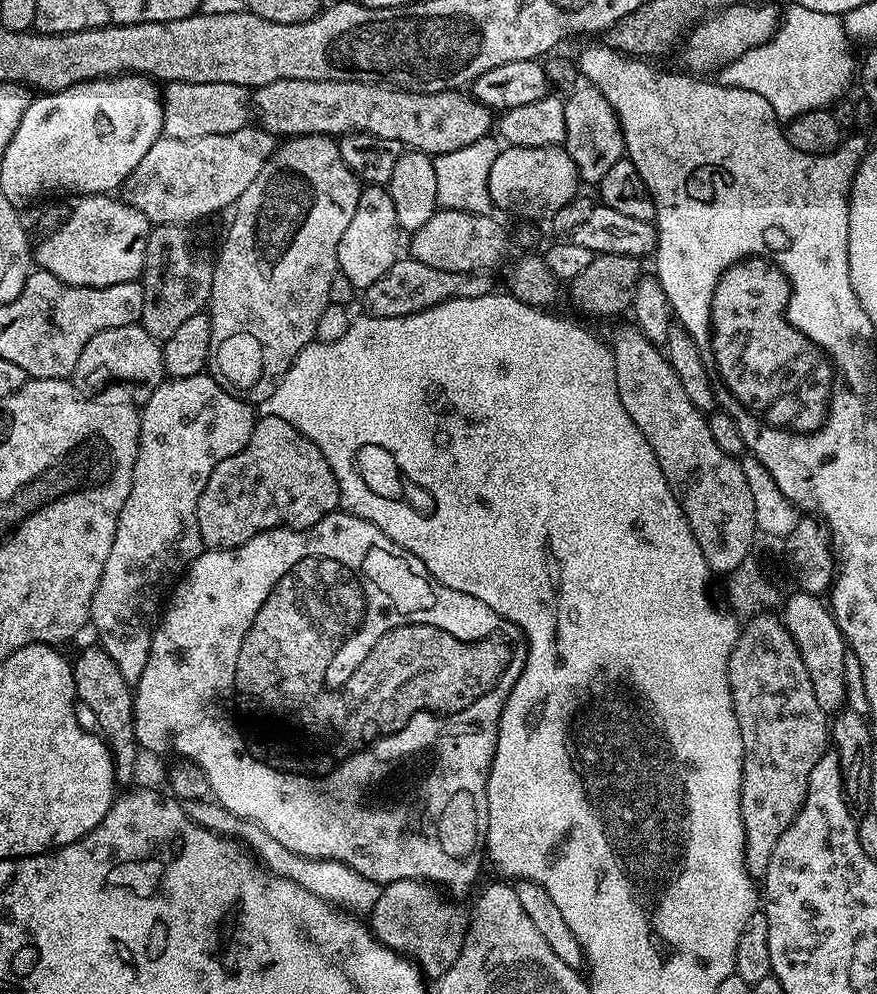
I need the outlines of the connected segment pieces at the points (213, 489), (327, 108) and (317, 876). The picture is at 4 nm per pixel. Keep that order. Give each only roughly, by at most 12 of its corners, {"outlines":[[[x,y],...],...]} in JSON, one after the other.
{"outlines":[[[260,416],[198,498],[205,549],[341,507],[330,462]],[[279,79],[255,89],[278,138],[364,132],[431,156],[491,133],[452,89]],[[215,799],[185,800],[186,818],[243,843],[272,875],[343,905],[350,866],[294,854]]]}

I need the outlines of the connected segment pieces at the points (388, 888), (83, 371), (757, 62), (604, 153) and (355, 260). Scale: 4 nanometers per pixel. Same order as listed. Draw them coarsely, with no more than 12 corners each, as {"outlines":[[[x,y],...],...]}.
{"outlines":[[[383,885],[372,935],[428,978],[454,966],[468,933],[433,885]],[[139,323],[86,342],[79,392],[117,388],[143,406],[166,379],[164,350]],[[793,3],[771,39],[723,65],[787,122],[856,76],[841,17]],[[597,88],[564,100],[563,147],[596,186],[625,155],[624,135]],[[361,187],[338,242],[357,290],[398,259],[402,231],[387,187]]]}

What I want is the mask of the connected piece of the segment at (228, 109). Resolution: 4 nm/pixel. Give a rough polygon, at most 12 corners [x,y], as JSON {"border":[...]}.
{"border":[[237,84],[163,89],[163,135],[230,134],[249,123]]}

